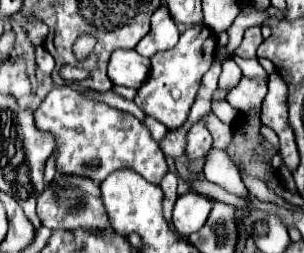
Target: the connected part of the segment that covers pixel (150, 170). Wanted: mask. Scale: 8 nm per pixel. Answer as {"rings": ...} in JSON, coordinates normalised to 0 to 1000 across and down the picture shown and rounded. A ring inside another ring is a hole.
{"rings":[[[181,344],[141,391],[141,407],[115,439],[115,502],[128,518],[155,518],[181,542],[181,660],[188,660],[194,692],[260,692],[260,700],[306,708],[313,723],[332,723],[352,692],[365,692],[385,668],[438,668],[444,684],[457,684],[484,715],[523,731],[530,700],[543,700],[543,684],[556,676],[536,597],[497,549],[490,518],[464,494],[457,470],[444,470],[438,455],[405,447],[391,431],[352,423],[345,407],[293,399],[260,360],[247,360],[234,344]]]}

